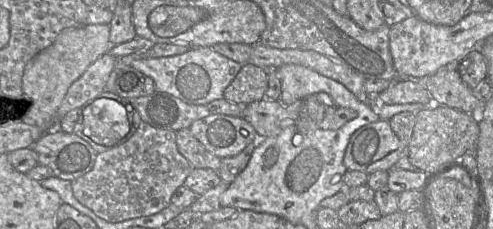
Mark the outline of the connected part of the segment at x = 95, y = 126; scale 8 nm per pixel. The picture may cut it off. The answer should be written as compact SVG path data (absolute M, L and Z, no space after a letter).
M96 98L83 105L83 134L94 143L114 146L129 131L125 108L115 100Z

